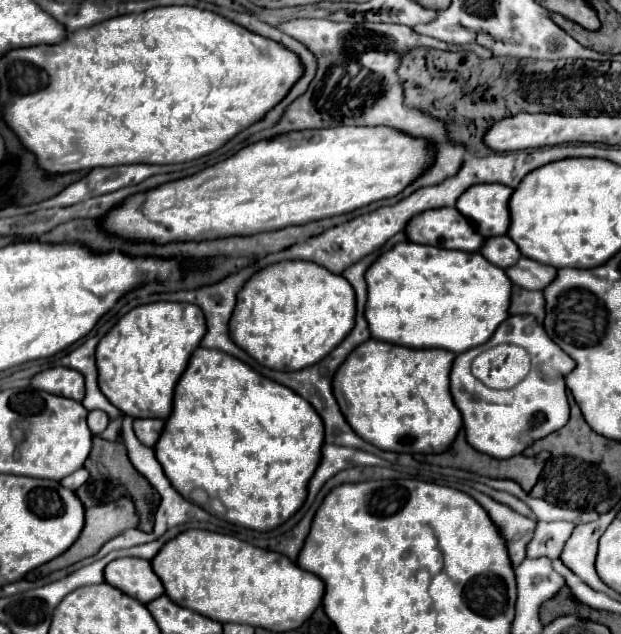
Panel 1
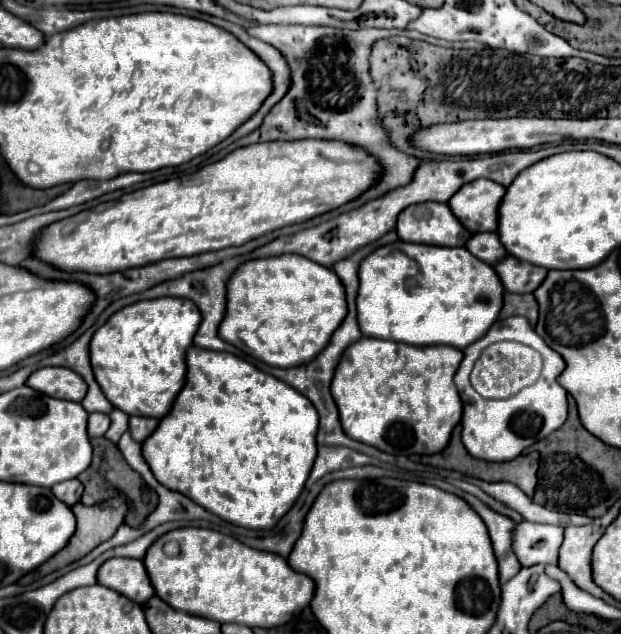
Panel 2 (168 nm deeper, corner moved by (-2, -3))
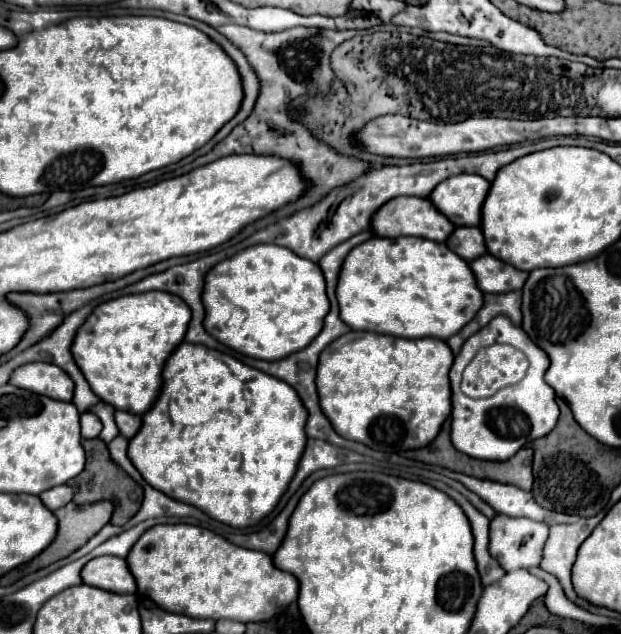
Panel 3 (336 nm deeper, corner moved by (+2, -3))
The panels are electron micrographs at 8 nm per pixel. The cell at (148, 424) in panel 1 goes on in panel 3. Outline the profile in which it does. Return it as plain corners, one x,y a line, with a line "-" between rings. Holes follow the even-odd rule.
115,411
115,423
119,427
119,433
131,439
141,427
141,417
135,413
127,413
127,411

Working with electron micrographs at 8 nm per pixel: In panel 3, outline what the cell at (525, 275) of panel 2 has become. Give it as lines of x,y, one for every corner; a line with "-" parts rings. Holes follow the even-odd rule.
489,253
471,261
469,267
483,293
507,293
507,289
521,289
527,279
527,273
511,269
511,265
503,265
503,261
497,261
497,257
491,257

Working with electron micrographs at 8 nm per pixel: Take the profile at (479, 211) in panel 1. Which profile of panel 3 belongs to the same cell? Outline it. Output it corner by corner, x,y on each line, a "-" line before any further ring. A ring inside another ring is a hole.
455,175
447,181
441,181
429,195
429,201
453,223
477,227
481,223
481,205
487,197
489,185
479,175
-
451,217
462,217
462,221
453,221

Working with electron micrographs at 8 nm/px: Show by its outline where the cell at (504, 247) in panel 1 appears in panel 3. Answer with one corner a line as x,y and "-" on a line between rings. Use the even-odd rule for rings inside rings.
455,227
445,245
465,261
473,261
487,253
483,233
479,227

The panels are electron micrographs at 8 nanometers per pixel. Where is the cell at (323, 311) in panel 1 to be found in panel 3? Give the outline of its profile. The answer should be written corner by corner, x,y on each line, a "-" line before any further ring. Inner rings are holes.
273,243
251,245
213,265
205,275
201,299
205,307
203,327
211,337
237,353
265,361
275,361
279,357
287,357
287,353
295,353
295,349
303,349
303,345
319,333
319,325
323,325
323,317
329,313
329,299
325,295
319,265

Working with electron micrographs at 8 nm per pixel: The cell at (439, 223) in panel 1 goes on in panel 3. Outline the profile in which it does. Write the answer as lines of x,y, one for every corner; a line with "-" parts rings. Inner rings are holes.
395,197
387,203
383,203
371,219
371,233
377,237
401,237
401,235
413,235
413,237
423,237
423,239
431,239
437,243
443,243
451,229
455,229
455,225
451,225
451,221
447,221
447,217
443,217
443,213
439,213
429,199
423,197

